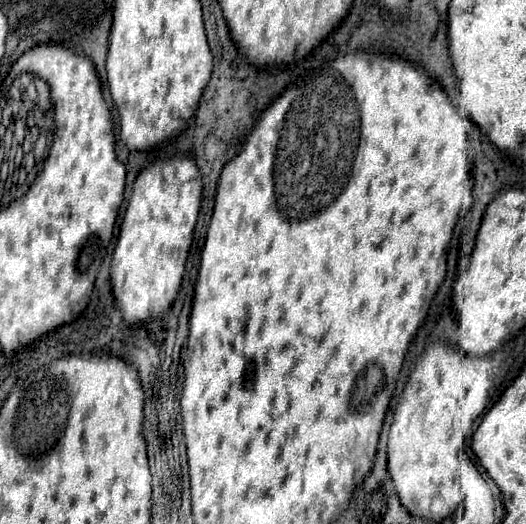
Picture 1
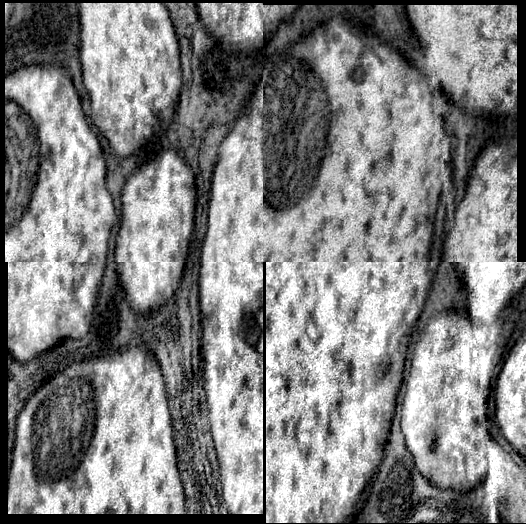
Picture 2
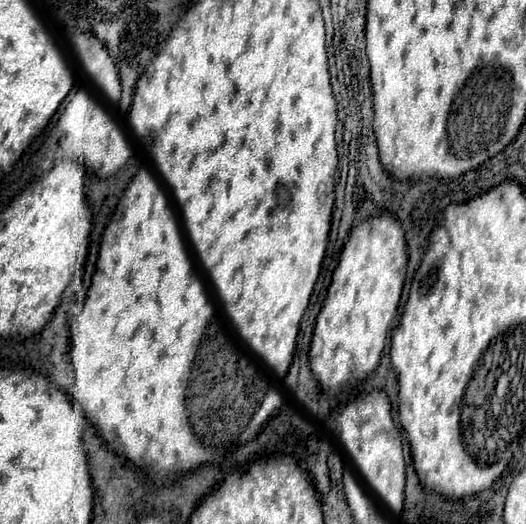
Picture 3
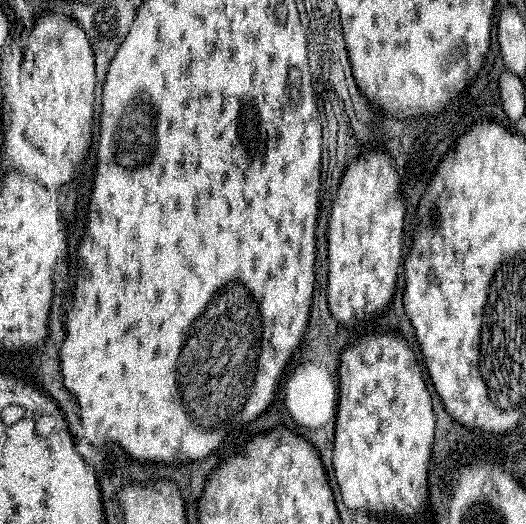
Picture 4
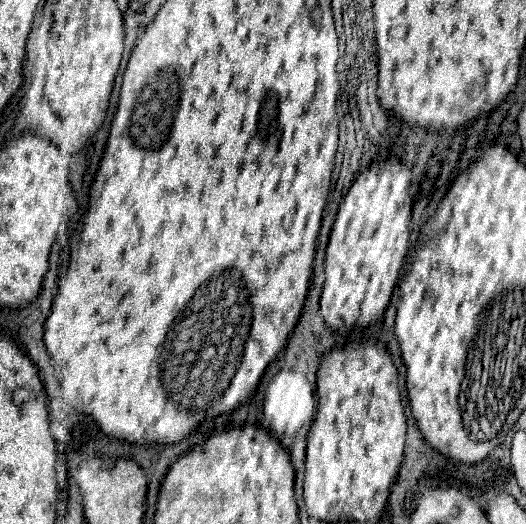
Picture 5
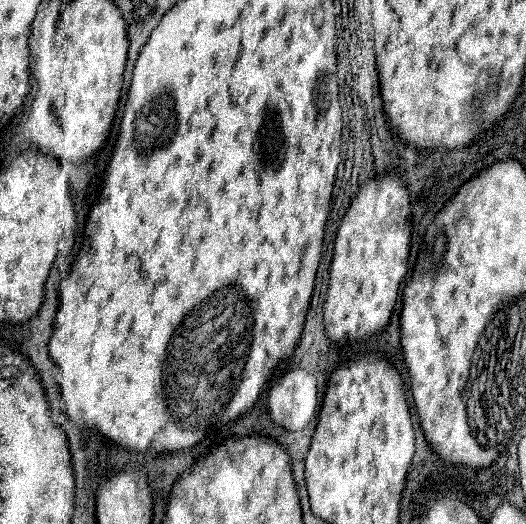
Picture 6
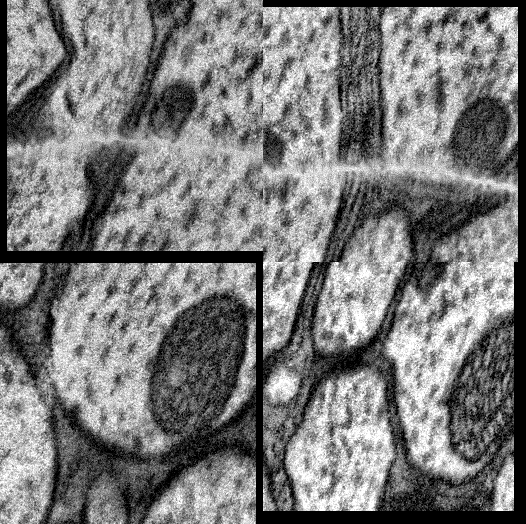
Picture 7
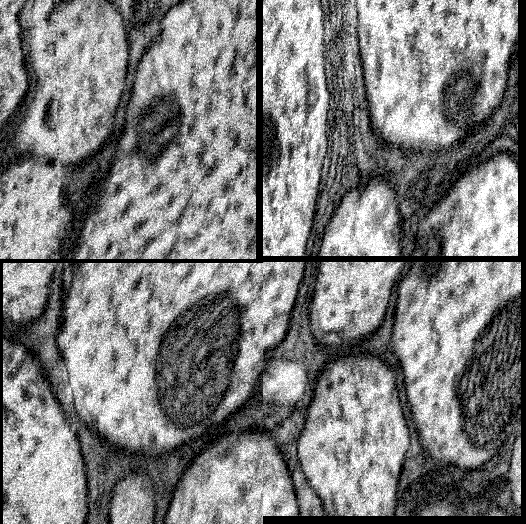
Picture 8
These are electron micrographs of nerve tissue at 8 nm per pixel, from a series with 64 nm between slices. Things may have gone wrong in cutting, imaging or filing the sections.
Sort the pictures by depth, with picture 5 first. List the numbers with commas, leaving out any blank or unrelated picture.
5, 4, 6, 8, 7, 1, 3, 2

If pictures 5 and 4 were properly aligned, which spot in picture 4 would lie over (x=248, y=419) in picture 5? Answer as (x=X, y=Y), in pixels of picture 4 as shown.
(x=271, y=420)

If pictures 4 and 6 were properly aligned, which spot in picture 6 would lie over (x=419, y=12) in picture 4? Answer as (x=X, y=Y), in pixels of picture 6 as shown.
(x=454, y=37)

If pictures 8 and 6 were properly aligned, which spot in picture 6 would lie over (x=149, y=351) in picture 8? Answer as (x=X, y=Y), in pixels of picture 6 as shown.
(x=157, y=354)

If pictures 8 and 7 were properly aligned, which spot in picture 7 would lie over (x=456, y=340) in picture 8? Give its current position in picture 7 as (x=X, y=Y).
(x=447, y=347)

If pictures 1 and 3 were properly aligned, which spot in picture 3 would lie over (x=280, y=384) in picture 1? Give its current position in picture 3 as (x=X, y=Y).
(x=233, y=149)

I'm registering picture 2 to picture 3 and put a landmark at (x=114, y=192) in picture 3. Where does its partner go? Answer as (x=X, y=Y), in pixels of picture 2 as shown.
(x=437, y=300)

